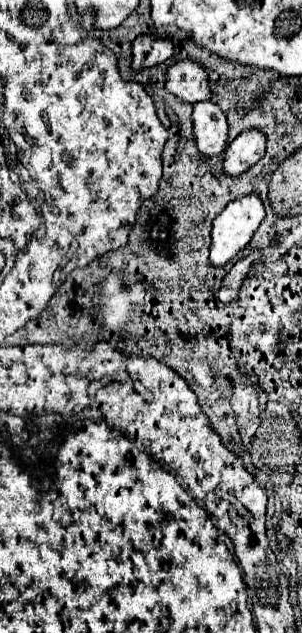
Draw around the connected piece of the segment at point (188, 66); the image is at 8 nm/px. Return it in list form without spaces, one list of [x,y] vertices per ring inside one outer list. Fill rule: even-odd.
[[[189,59],[177,61],[167,69],[165,89],[177,95],[179,99],[183,99],[185,103],[207,101],[211,97],[205,69]]]

